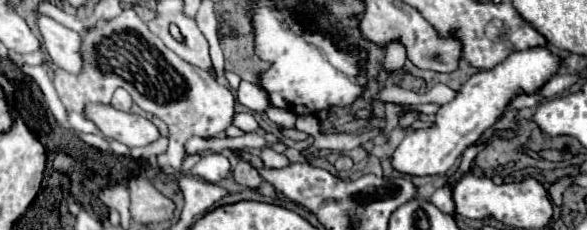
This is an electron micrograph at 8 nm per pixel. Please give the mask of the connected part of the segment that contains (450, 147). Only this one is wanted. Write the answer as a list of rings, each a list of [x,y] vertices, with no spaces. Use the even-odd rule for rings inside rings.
[[[531,47],[531,49],[525,49],[525,51],[513,51],[513,53],[509,53],[509,57],[501,65],[495,65],[493,69],[483,69],[483,71],[475,73],[473,77],[469,77],[467,83],[461,85],[461,89],[457,91],[453,101],[449,101],[449,103],[445,103],[437,109],[433,127],[417,129],[417,131],[405,135],[405,139],[401,141],[401,145],[393,153],[393,159],[391,159],[393,167],[401,173],[407,173],[407,175],[443,175],[443,173],[447,173],[453,167],[453,163],[457,161],[457,157],[469,145],[475,145],[483,137],[483,133],[487,129],[491,129],[505,115],[509,103],[519,93],[525,93],[525,95],[537,93],[557,73],[561,63],[563,63],[563,59],[553,49],[549,49],[549,47]]]

